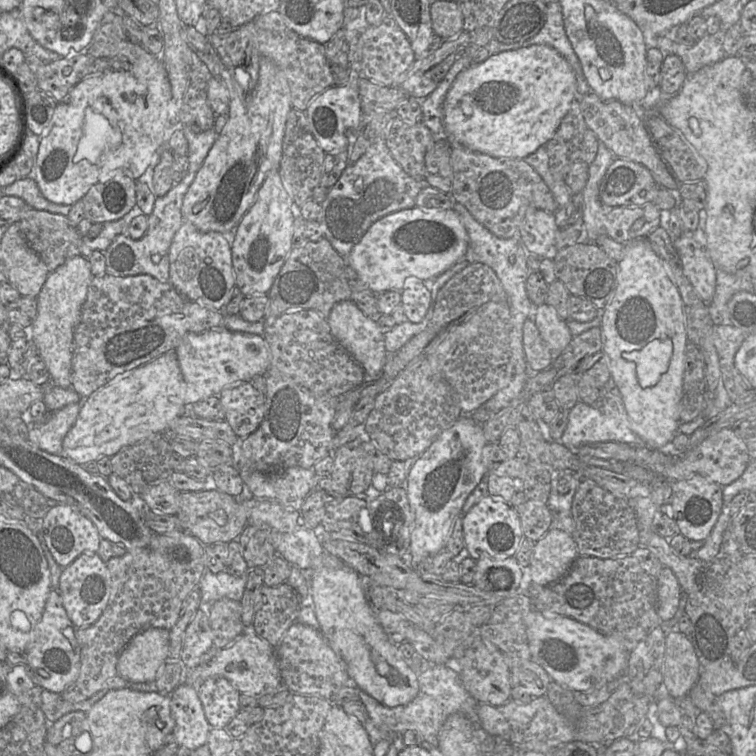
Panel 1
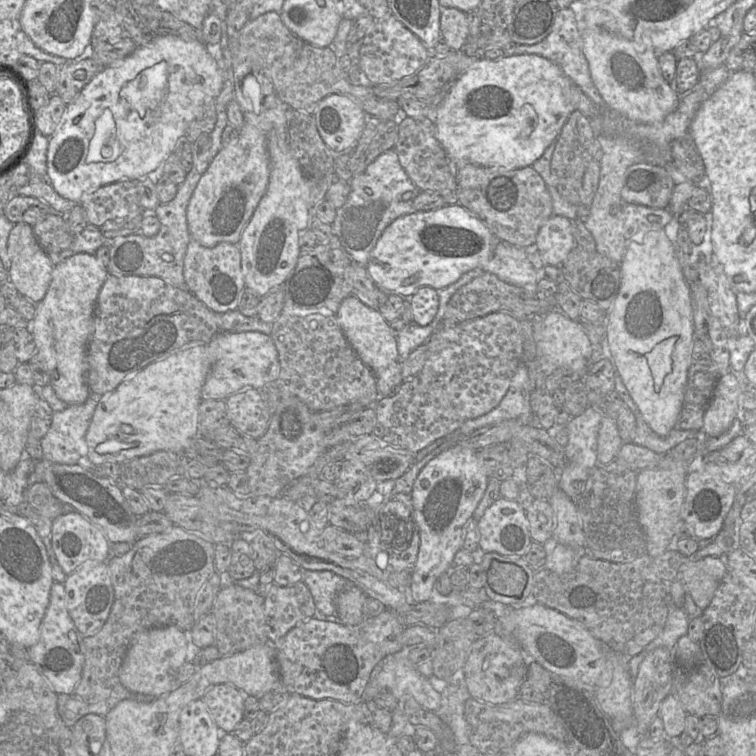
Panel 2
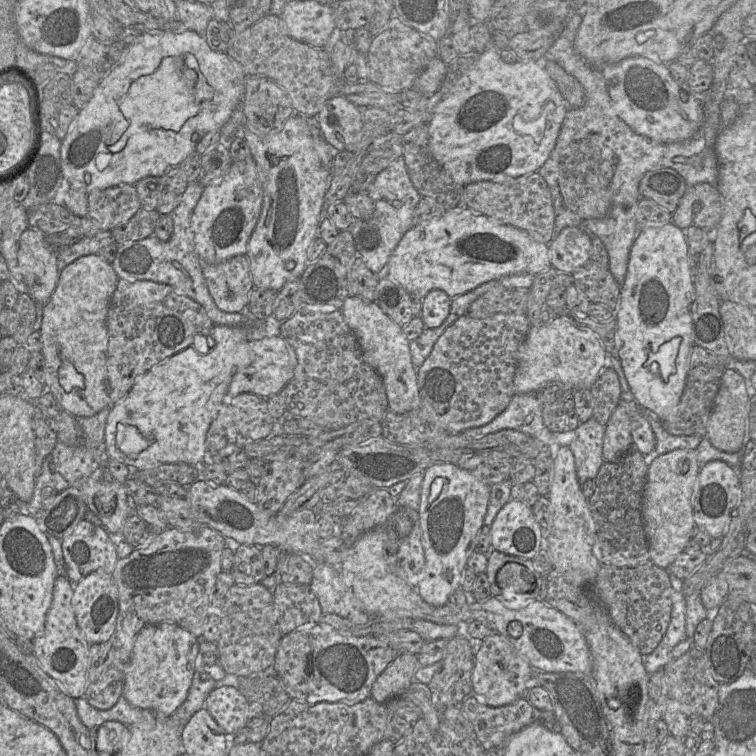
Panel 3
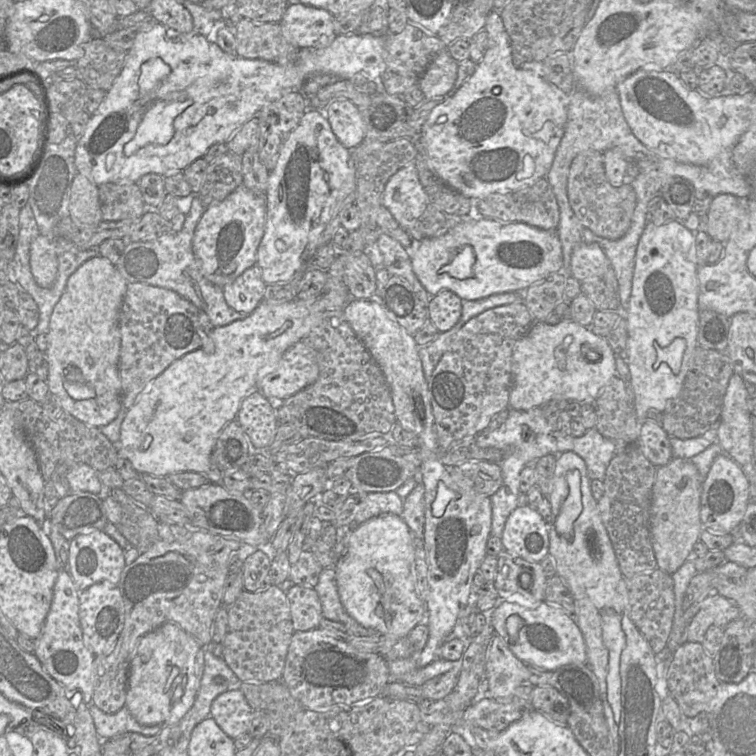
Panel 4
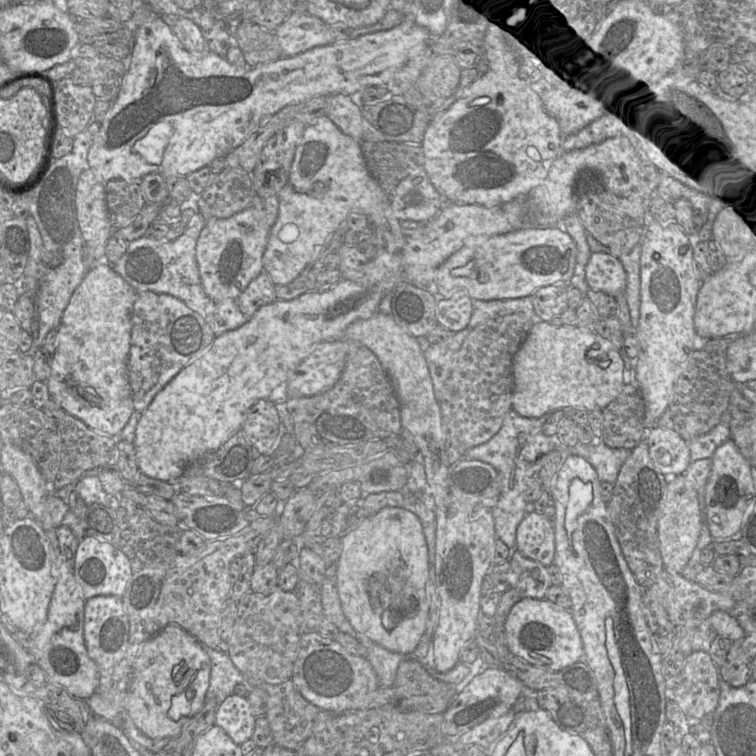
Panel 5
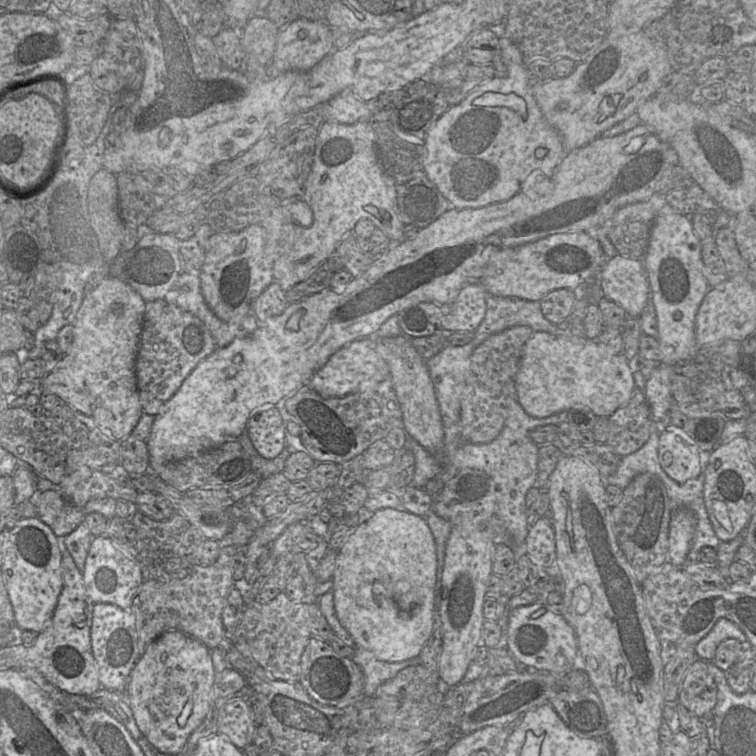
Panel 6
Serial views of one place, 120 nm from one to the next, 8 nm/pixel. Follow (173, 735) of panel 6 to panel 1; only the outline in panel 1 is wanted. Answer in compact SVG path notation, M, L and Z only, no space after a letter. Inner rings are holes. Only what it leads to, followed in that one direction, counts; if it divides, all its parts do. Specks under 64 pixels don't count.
M147 628L137 633L122 650L118 662L119 676L133 682L152 682L159 675L169 652L169 630L164 628Z

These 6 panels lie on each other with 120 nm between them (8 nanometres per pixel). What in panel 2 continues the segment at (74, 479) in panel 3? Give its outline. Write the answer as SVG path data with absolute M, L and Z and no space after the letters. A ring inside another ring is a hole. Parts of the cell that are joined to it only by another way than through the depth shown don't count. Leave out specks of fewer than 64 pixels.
M90 396L83 404L68 405L64 410L54 412L51 426L41 441L44 460L55 464L75 465L80 459L87 457L86 434L100 398Z

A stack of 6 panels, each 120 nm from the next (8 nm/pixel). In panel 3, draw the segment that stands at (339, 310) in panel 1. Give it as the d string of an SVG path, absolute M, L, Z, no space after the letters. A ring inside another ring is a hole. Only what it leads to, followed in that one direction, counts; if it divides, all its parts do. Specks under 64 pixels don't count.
M348 295L341 307L341 313L355 335L364 361L382 378L389 410L403 414L420 407L417 382L417 368L412 363L410 341L400 326L394 323L375 303L359 296Z

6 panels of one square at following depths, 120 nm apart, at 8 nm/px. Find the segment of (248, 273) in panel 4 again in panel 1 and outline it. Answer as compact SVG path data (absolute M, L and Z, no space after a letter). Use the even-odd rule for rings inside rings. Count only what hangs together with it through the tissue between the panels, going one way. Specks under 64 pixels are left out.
M184 221L169 248L169 283L188 299L222 312L236 286L230 234L202 232Z

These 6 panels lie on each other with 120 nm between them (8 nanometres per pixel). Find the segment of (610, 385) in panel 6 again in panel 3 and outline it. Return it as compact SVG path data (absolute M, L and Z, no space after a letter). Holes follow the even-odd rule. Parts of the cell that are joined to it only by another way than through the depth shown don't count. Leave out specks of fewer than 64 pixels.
M568 312L546 325L531 326L522 342L514 376L514 392L534 393L553 381L577 388L589 388L608 366L608 352L596 333L575 321Z

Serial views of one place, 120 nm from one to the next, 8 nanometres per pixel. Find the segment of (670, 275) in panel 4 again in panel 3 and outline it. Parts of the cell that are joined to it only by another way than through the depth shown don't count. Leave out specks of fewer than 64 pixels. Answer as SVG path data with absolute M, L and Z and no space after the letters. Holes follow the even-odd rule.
M672 221L650 225L639 230L631 246L627 273L621 284L620 300L615 313L617 322L617 357L637 402L666 420L672 408L678 406L689 370L693 341L692 307L695 288L688 260L689 246L685 230Z

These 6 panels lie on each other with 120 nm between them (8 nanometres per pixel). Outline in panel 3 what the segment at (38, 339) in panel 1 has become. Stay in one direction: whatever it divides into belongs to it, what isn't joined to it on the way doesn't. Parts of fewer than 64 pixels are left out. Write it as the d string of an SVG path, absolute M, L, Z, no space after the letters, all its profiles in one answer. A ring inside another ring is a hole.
M98 254L82 256L60 270L51 298L43 305L41 353L45 359L45 387L60 408L76 418L91 417L111 405L107 388L108 330L106 325L110 299L119 278L111 263Z

